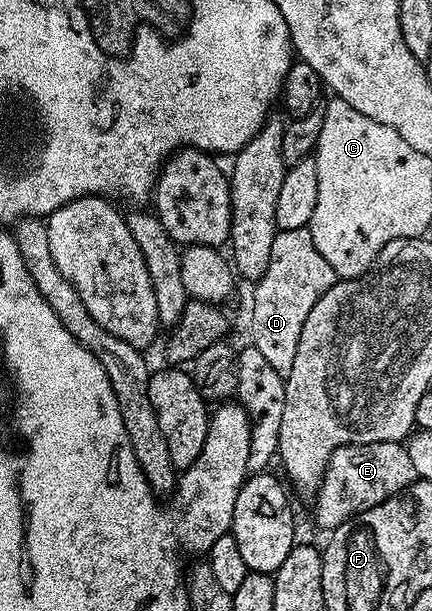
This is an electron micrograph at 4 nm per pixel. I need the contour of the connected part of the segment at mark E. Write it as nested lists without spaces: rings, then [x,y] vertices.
[[[373,442],[338,448],[328,460],[323,480],[313,496],[315,520],[326,530],[333,530],[365,510],[373,510],[373,506],[389,497],[406,493],[416,479],[413,458],[409,458],[402,443]]]

